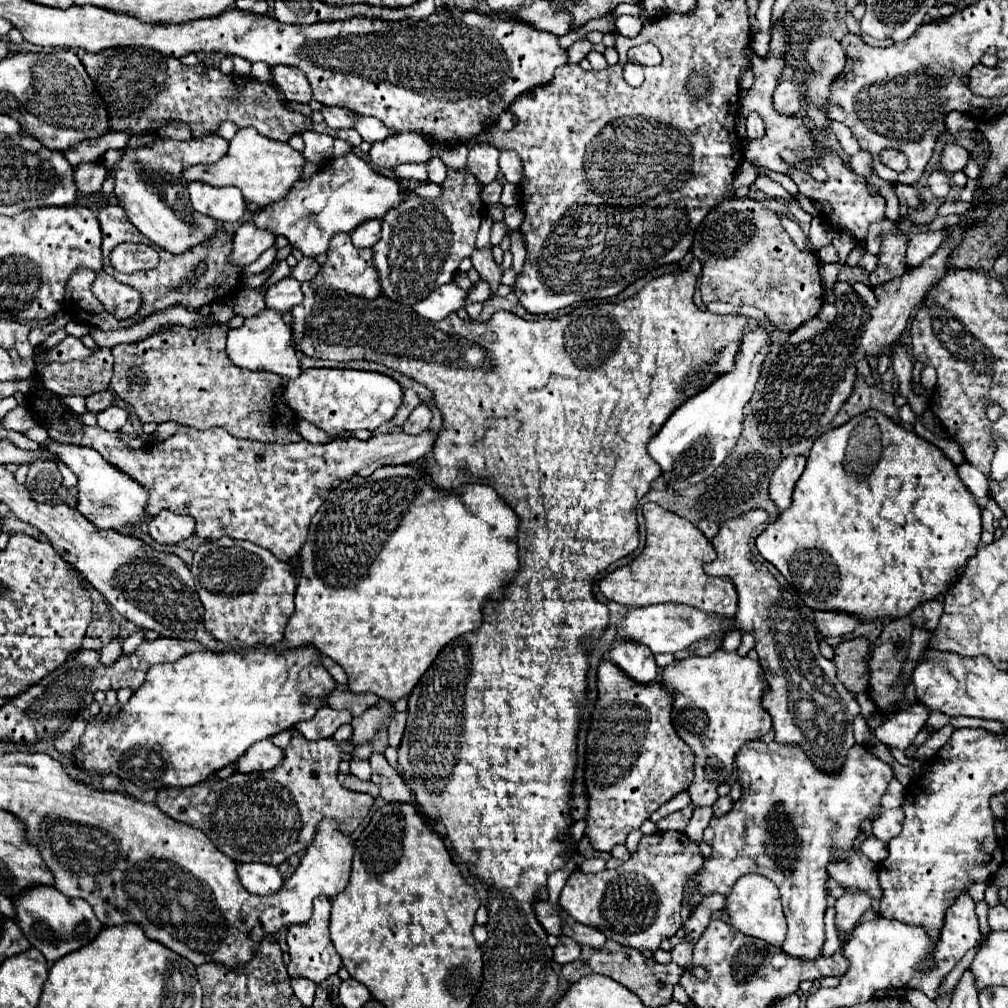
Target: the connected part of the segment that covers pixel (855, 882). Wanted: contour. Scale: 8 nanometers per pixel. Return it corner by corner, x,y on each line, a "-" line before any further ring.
852,850
846,860
830,864
828,874
844,888
858,888
874,900
882,898
882,888
878,884
878,864
874,864
860,852

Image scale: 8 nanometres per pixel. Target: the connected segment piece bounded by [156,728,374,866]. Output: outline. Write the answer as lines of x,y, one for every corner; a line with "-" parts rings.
296,728
292,730
292,742
286,748
286,758
280,766
274,770
258,770
250,774
232,774
230,778
220,780
216,774
212,774
208,780
198,782
198,786
190,788
170,788
164,786
156,792
156,804
162,812
166,812
170,818
190,824
198,830
204,830
204,834
220,848
226,856
230,856
234,862
264,862
270,866
278,866
280,862
288,860
292,854
306,850
314,836
320,820
332,818
338,822
340,832
352,834
364,816
368,814
374,798
368,794
346,790
336,782
338,764
342,760
340,744
334,738
326,740
306,740

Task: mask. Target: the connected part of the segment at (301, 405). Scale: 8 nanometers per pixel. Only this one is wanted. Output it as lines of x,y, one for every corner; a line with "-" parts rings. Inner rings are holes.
308,368
296,380
288,380
284,388
284,400
296,412
298,418
308,420
328,434
344,430
376,430
384,422
392,420
402,406
402,386
380,372
366,370
338,370
338,368

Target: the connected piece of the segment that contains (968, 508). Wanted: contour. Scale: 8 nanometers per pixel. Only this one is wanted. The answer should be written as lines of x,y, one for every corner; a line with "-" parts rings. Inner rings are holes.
874,412
874,414
860,414
846,424
834,428
832,432
822,434
818,440
814,440
814,446
808,454
808,464
804,474
800,476
798,484
794,486
794,500
786,512
782,512
774,522
768,524
768,528
756,538
756,548
764,556
764,560
772,562
780,574
792,584
792,588
800,594
802,602
814,610
842,610
850,612
862,620
874,620
874,618
900,618
908,616
916,604
922,604
926,600
938,598
944,594
954,580
960,578
966,562
970,556
974,556
978,544
980,544
980,508
976,504
976,496
964,486
964,482
958,476
958,468
946,454
930,444
928,440
920,438
916,432
906,430
904,426
896,424
888,416

